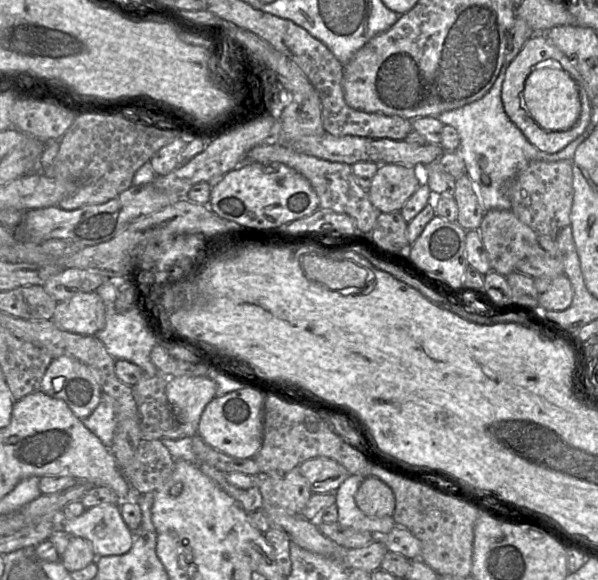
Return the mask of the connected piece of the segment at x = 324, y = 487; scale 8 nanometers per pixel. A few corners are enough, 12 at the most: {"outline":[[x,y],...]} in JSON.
{"outline":[[324,456],[299,471],[312,494],[335,493],[350,476]]}

